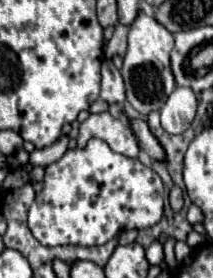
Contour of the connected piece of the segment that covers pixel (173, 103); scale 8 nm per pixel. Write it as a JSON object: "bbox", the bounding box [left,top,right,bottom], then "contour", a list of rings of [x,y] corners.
{"bbox":[161,88,197,134],"contour":[[[175,88],[161,108],[161,126],[169,134],[183,134],[197,112],[197,98],[191,88]]]}

